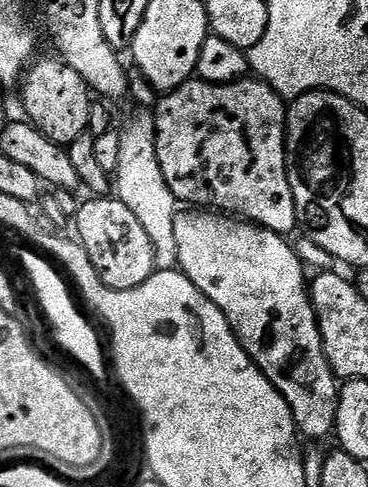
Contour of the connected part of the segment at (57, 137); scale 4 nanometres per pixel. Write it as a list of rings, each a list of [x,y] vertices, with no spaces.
[[[60,57],[45,58],[34,61],[26,69],[23,81],[20,83],[21,106],[25,109],[24,117],[43,136],[47,136],[55,144],[68,148],[72,142],[79,140],[79,136],[87,133],[91,120],[91,108],[95,101],[89,86],[66,62]]]

